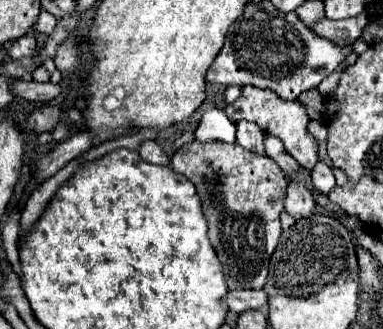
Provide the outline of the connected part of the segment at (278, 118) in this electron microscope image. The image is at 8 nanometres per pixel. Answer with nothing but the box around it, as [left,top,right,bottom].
[225,85,319,171]

